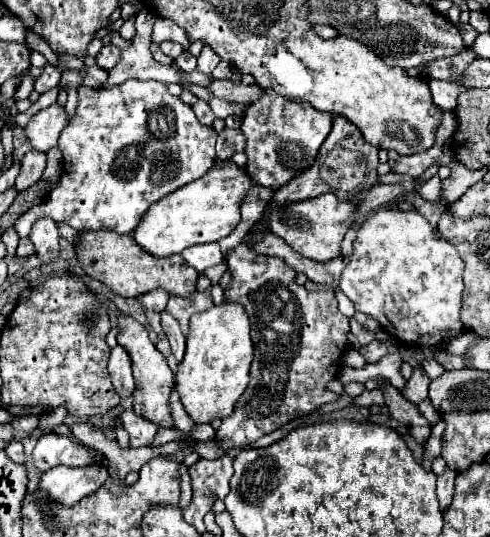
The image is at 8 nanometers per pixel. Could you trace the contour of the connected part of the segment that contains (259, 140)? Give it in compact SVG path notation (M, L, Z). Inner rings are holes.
M273 89L263 91L263 97L249 103L243 113L241 133L247 139L245 171L253 183L279 189L297 173L313 165L321 143L327 139L333 123L333 113L321 113L311 105L289 101L275 93Z

